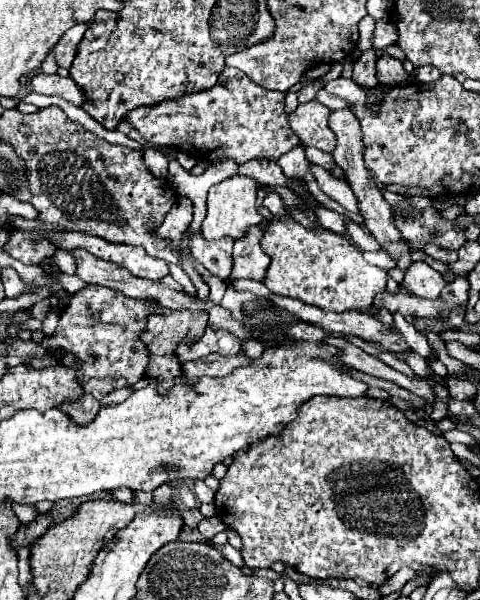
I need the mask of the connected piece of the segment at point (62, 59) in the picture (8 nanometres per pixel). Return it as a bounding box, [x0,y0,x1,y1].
[53,24,89,68]

